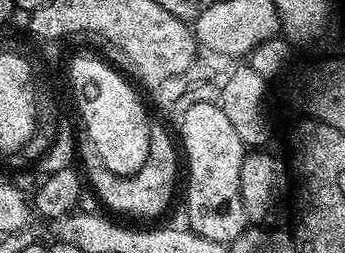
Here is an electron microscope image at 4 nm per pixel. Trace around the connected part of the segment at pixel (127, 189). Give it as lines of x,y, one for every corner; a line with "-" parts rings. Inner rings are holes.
157,121
151,123
149,129
149,157
145,157
145,165
132,175
115,175
97,157
90,143
83,141
77,147
78,158
87,170
87,179
91,182
90,190
98,202
111,211
120,211
123,215
140,215
143,219
155,219
171,203
171,194
175,191
175,178
181,175
181,159
177,154
177,143

